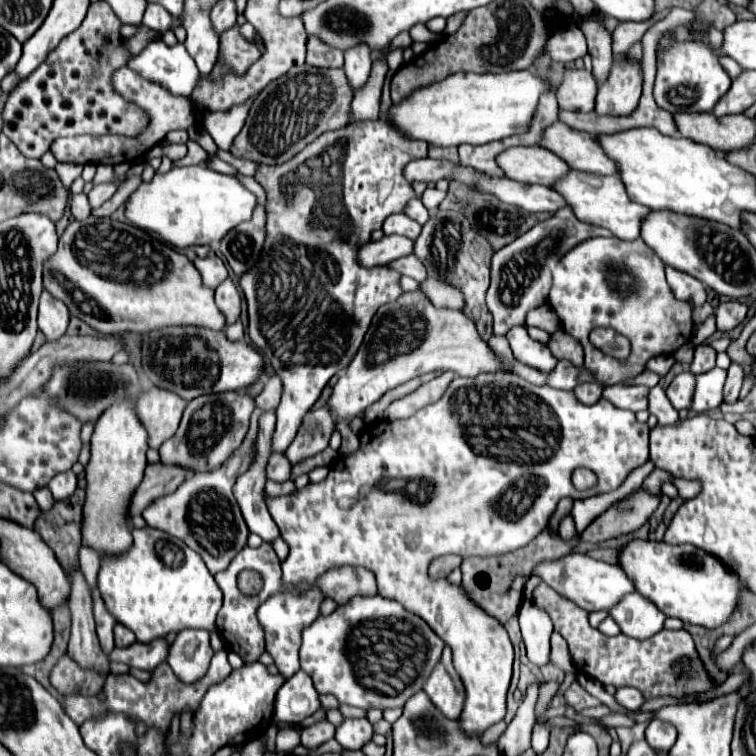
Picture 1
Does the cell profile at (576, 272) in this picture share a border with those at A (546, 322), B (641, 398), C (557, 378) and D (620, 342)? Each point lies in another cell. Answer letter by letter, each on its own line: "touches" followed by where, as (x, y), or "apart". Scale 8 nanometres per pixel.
A: touches (555, 313)
B: touches (613, 385)
C: touches (591, 372)
D: touches (606, 353)

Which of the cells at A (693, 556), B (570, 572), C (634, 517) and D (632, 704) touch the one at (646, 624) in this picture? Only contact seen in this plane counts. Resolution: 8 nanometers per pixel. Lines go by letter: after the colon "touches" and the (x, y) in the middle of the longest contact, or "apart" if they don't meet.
A: touches (652, 602)
B: touches (619, 598)
C: apart
D: apart

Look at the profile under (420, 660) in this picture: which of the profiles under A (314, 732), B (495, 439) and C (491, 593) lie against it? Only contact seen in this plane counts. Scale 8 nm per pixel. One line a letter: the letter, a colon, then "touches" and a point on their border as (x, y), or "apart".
A: apart
B: touches (414, 614)
C: apart

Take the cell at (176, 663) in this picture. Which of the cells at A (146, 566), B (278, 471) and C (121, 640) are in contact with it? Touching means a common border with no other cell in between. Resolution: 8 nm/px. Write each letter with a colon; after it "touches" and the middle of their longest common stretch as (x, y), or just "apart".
A: touches (195, 629)
B: apart
C: apart

